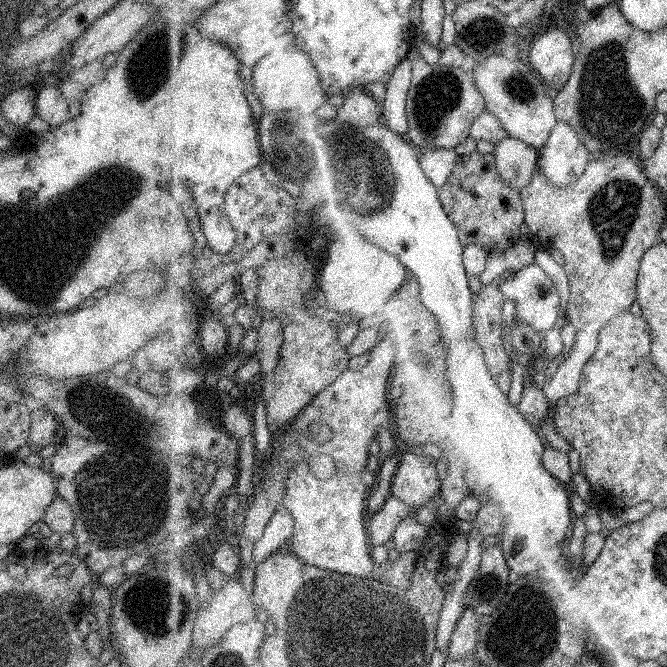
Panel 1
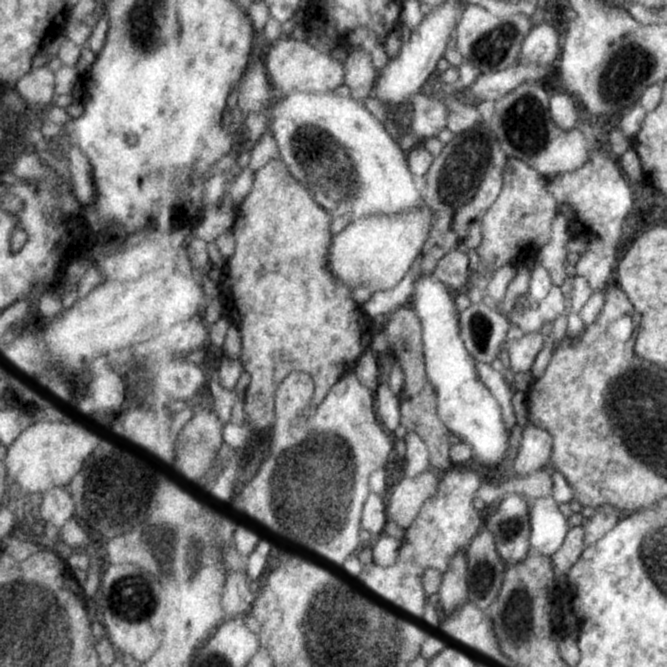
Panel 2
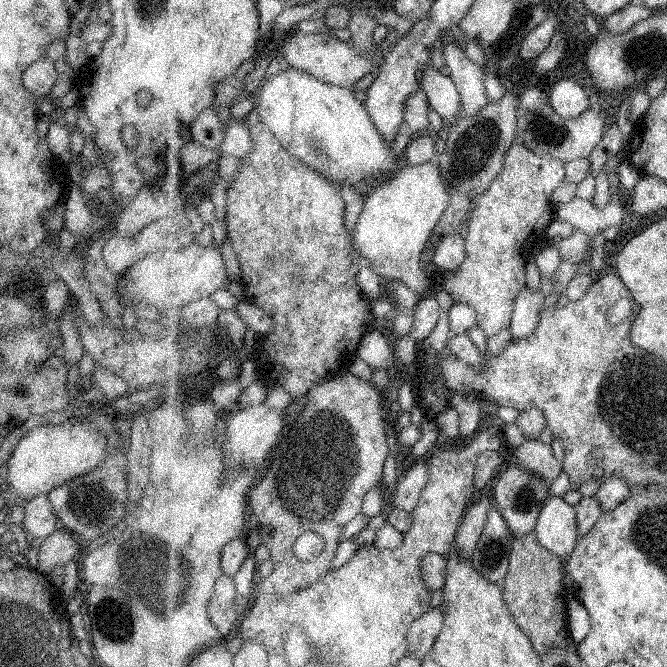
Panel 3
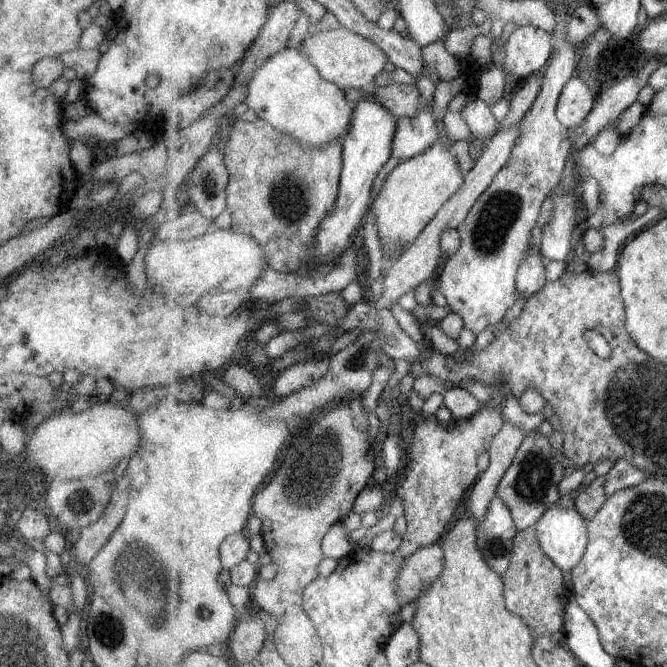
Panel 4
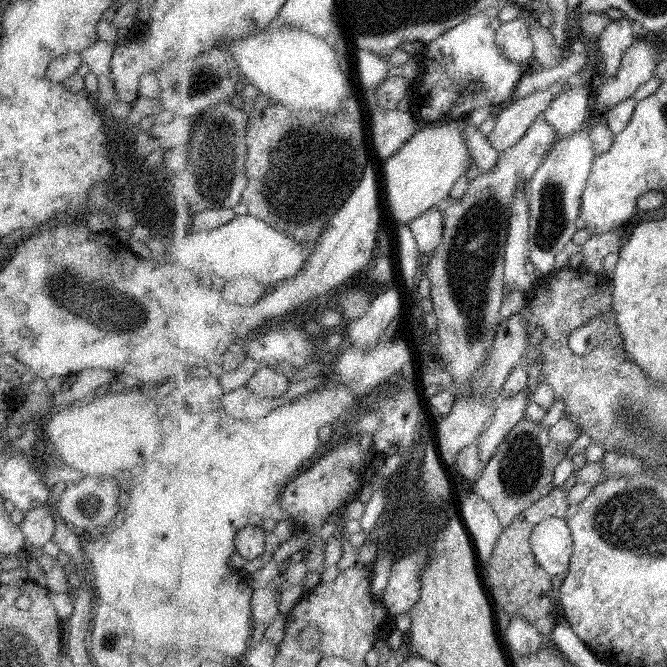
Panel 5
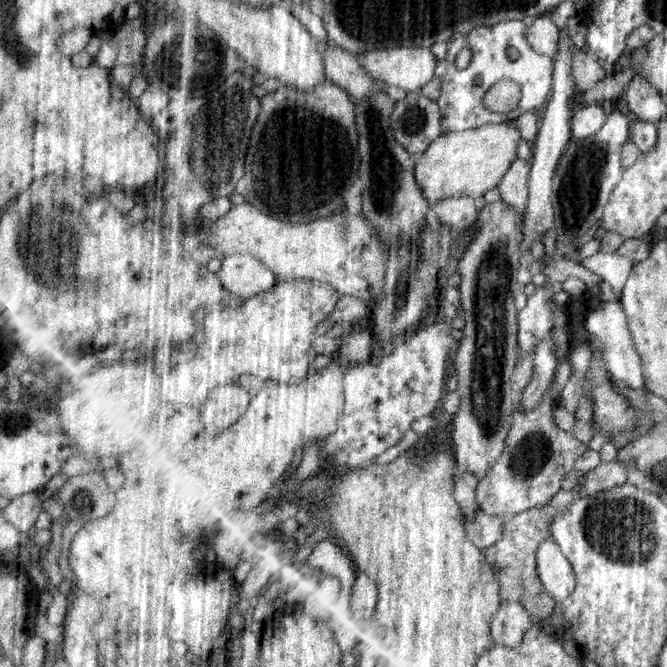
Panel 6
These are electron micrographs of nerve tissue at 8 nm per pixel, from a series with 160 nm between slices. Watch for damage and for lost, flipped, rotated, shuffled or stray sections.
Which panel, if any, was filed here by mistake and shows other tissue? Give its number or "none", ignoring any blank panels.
none

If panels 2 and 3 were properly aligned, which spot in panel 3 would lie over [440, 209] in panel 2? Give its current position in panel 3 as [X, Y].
[443, 204]

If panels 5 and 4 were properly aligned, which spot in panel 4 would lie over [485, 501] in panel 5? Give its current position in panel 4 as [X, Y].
[500, 497]

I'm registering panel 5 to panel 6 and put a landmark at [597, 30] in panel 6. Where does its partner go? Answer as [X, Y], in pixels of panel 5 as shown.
[568, 18]

